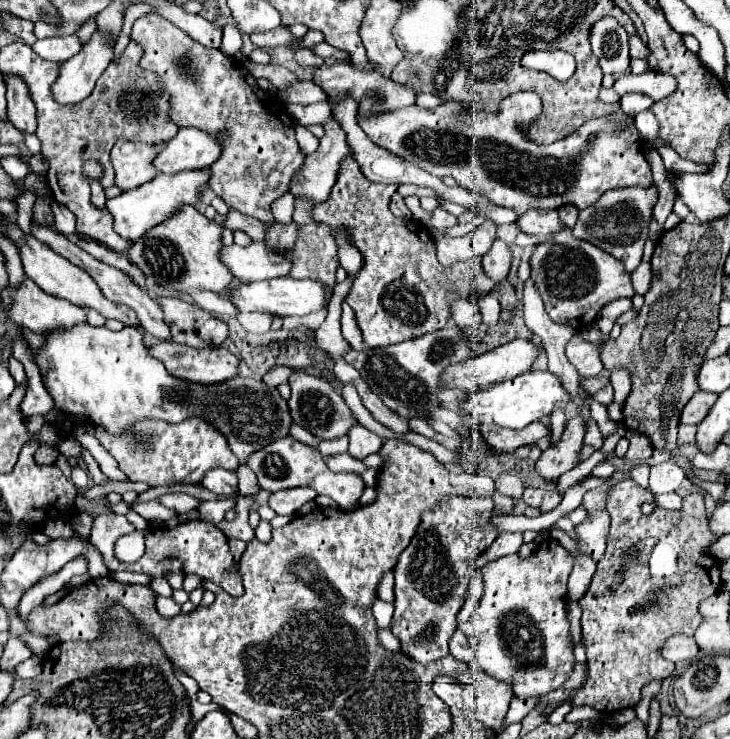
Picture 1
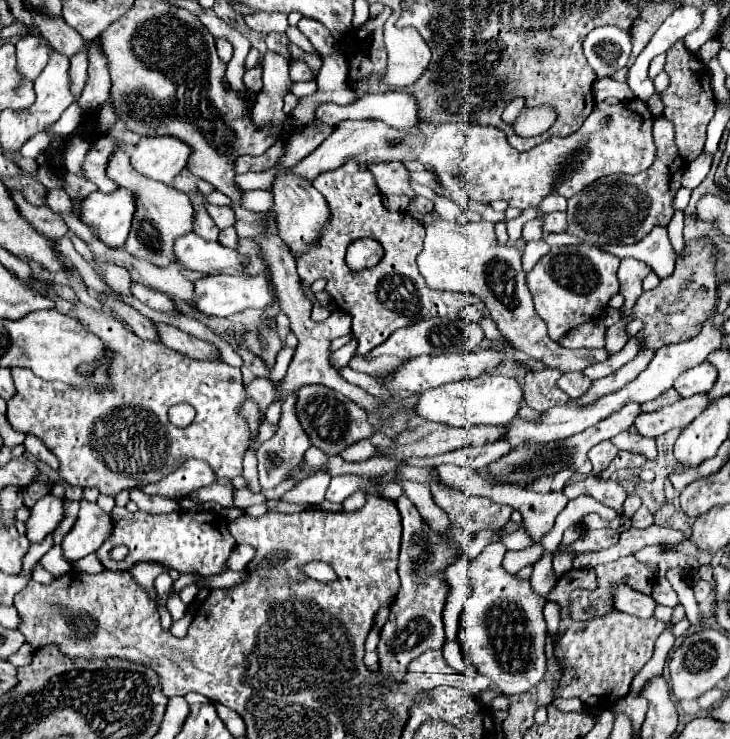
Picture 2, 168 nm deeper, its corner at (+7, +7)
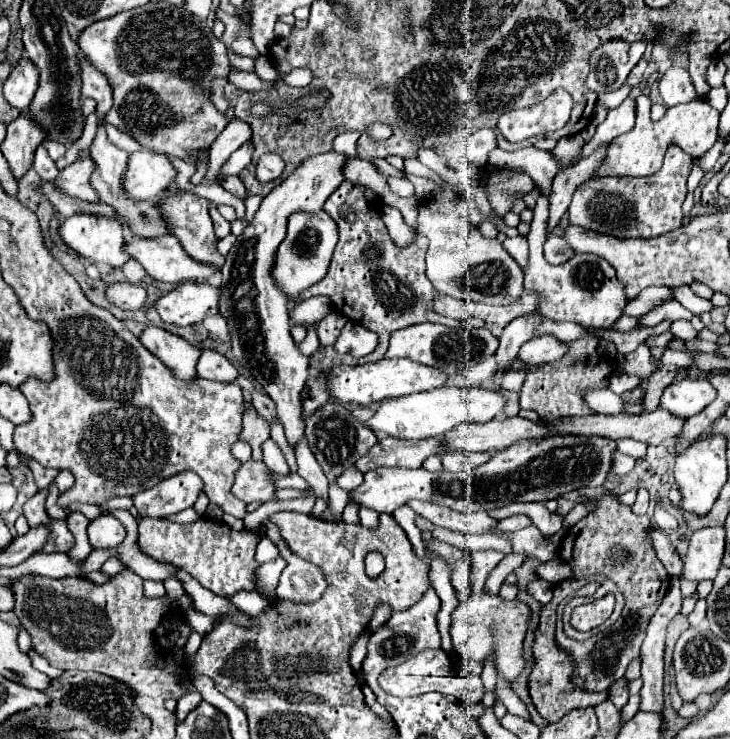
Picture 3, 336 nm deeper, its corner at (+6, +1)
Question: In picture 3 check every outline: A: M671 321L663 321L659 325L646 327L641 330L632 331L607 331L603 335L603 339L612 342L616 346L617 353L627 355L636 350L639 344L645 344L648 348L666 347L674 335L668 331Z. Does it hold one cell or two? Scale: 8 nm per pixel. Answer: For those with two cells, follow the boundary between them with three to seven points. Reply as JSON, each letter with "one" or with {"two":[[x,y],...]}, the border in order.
{"A":{"two":[[667,331],[648,336],[643,343]]}}

